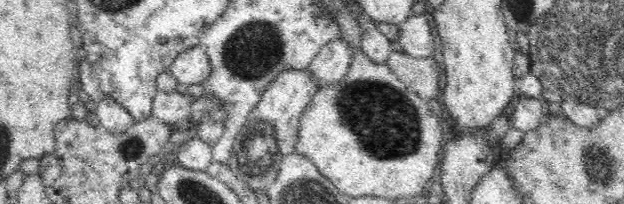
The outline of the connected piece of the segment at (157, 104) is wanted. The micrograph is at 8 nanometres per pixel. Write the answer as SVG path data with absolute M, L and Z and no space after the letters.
M157 91L152 104L152 116L158 118L162 123L172 127L190 116L190 104L193 95L187 93Z

